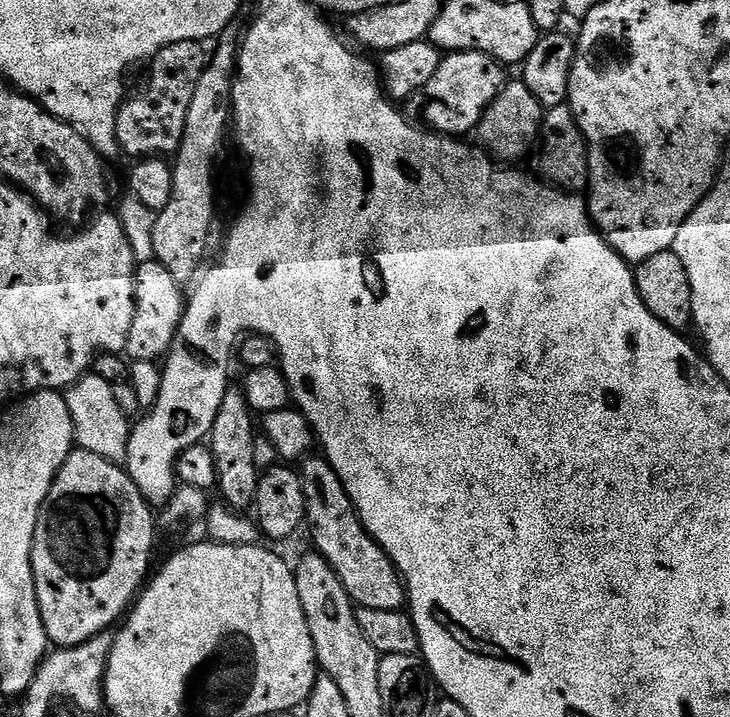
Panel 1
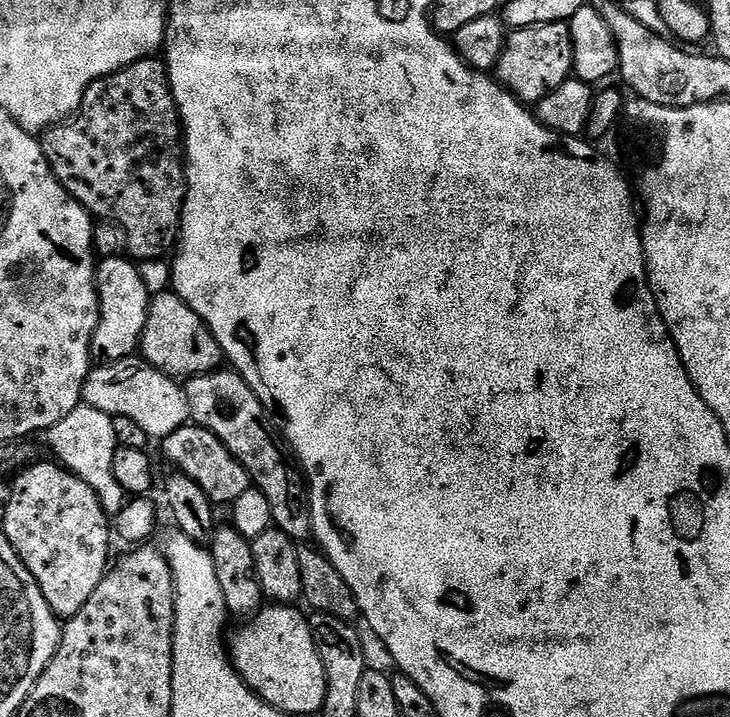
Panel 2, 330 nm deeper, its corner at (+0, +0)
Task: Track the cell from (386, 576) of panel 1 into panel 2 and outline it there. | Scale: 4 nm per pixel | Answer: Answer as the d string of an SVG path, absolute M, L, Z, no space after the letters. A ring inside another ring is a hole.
M235 370L224 371L193 376L183 385L191 419L199 427L209 428L226 446L226 450L242 462L249 481L258 491L266 494L266 502L270 502L273 525L292 540L307 541L304 539L312 536L312 518L306 507L305 477L286 451L285 441L273 417L264 409L254 390L250 390L248 383Z

